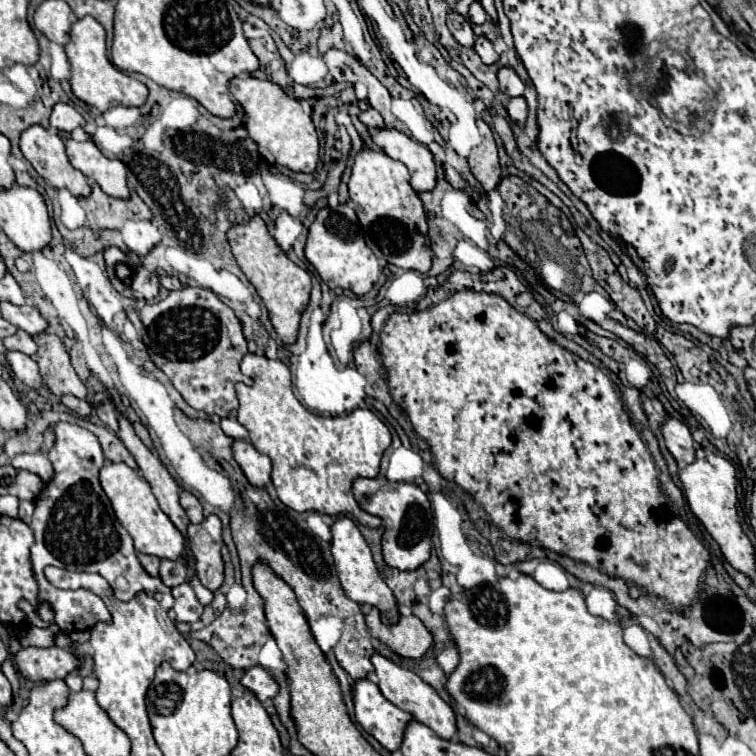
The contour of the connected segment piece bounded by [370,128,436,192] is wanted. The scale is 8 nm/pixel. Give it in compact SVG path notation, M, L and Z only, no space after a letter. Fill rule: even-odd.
M370 130L372 140L394 160L400 160L410 170L410 184L416 192L434 190L436 162L434 154L420 142L408 138L398 130Z

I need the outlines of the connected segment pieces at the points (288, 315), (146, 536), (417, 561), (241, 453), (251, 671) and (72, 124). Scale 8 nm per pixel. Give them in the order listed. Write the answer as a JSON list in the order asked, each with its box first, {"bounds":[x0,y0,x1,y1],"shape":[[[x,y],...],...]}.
[{"bounds":[228,216,310,344],"shape":[[[254,216],[246,224],[232,226],[228,230],[228,242],[238,266],[258,290],[276,334],[282,338],[284,344],[294,344],[298,338],[302,312],[310,300],[310,276],[282,252],[282,248],[270,236],[268,226],[260,216]]]},{"bounds":[100,462,186,560],"shape":[[[106,462],[100,470],[100,484],[112,502],[116,518],[130,532],[134,540],[134,548],[138,552],[152,554],[158,558],[168,558],[168,560],[178,560],[182,556],[184,542],[186,542],[182,532],[162,512],[162,508],[158,506],[158,500],[152,494],[150,484],[136,470],[132,470],[124,462],[118,462],[118,464]]]},{"bounds":[352,478,434,570],"shape":[[[358,478],[352,484],[352,492],[362,510],[376,514],[384,522],[382,550],[388,566],[398,570],[416,570],[430,558],[434,516],[428,496],[412,482],[389,482],[386,478]]]},{"bounds":[232,440,272,488],"shape":[[[234,440],[232,452],[234,452],[236,462],[244,470],[244,474],[252,486],[266,488],[272,482],[272,478],[270,478],[272,462],[266,454],[260,454],[254,446],[250,446],[244,440]]]},{"bounds":[242,666,278,700],"shape":[[[254,666],[254,668],[248,668],[244,678],[242,678],[242,684],[256,694],[258,700],[266,700],[266,698],[276,698],[278,694],[278,682],[272,678],[272,674],[268,670],[264,670],[262,666]]]},{"bounds":[50,102,84,132],"shape":[[[58,102],[50,114],[50,128],[60,130],[60,132],[72,132],[76,126],[84,126],[84,118],[64,102]]]}]

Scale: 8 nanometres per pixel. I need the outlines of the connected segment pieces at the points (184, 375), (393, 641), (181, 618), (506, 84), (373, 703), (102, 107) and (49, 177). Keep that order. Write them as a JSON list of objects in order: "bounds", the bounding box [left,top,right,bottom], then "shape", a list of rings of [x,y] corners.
[{"bounds":[140,288,252,418],"shape":[[[182,288],[170,292],[156,304],[146,304],[140,310],[140,320],[148,334],[148,354],[152,362],[170,378],[182,398],[196,410],[226,418],[238,408],[236,382],[252,384],[240,372],[240,360],[248,352],[242,324],[212,290]]]},{"bounds":[366,608,434,658],"shape":[[[372,608],[372,612],[366,616],[366,624],[374,638],[404,658],[422,658],[434,642],[428,628],[416,616],[402,616],[398,624],[388,626],[382,624],[380,610]]]},{"bounds":[172,582,204,622],"shape":[[[188,582],[172,588],[172,596],[174,596],[174,614],[176,614],[176,620],[178,622],[198,622],[202,612],[204,612],[204,606],[198,602],[192,586]]]},{"bounds":[498,66,524,96],"shape":[[[502,66],[498,70],[498,80],[500,80],[500,88],[508,96],[522,96],[524,94],[524,82],[518,78],[518,74],[512,68]]]},{"bounds":[354,678,412,750],"shape":[[[366,678],[354,684],[354,706],[356,720],[368,734],[372,734],[386,750],[400,750],[404,730],[412,722],[412,716],[406,710],[388,702],[380,688]]]},{"bounds":[64,16,148,112],"shape":[[[92,16],[80,18],[72,24],[70,42],[64,46],[70,66],[72,66],[72,92],[76,98],[86,102],[88,106],[98,108],[100,112],[110,110],[112,106],[142,106],[148,98],[148,88],[136,80],[126,76],[124,72],[116,70],[112,62],[106,56],[106,31],[100,22],[96,22]]]},{"bounds":[20,124,90,198],"shape":[[[32,124],[20,136],[20,150],[24,158],[34,166],[34,170],[52,186],[68,188],[78,198],[90,194],[86,176],[72,168],[58,132],[40,124]]]}]

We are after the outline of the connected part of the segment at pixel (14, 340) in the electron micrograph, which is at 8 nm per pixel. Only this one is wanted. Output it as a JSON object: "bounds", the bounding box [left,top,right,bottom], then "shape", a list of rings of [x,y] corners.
{"bounds":[4,330,38,356],"shape":[[[16,330],[16,334],[4,338],[4,346],[8,350],[20,350],[20,352],[24,352],[28,356],[32,356],[36,352],[36,348],[38,348],[34,338],[28,332],[24,332],[24,330]]]}

